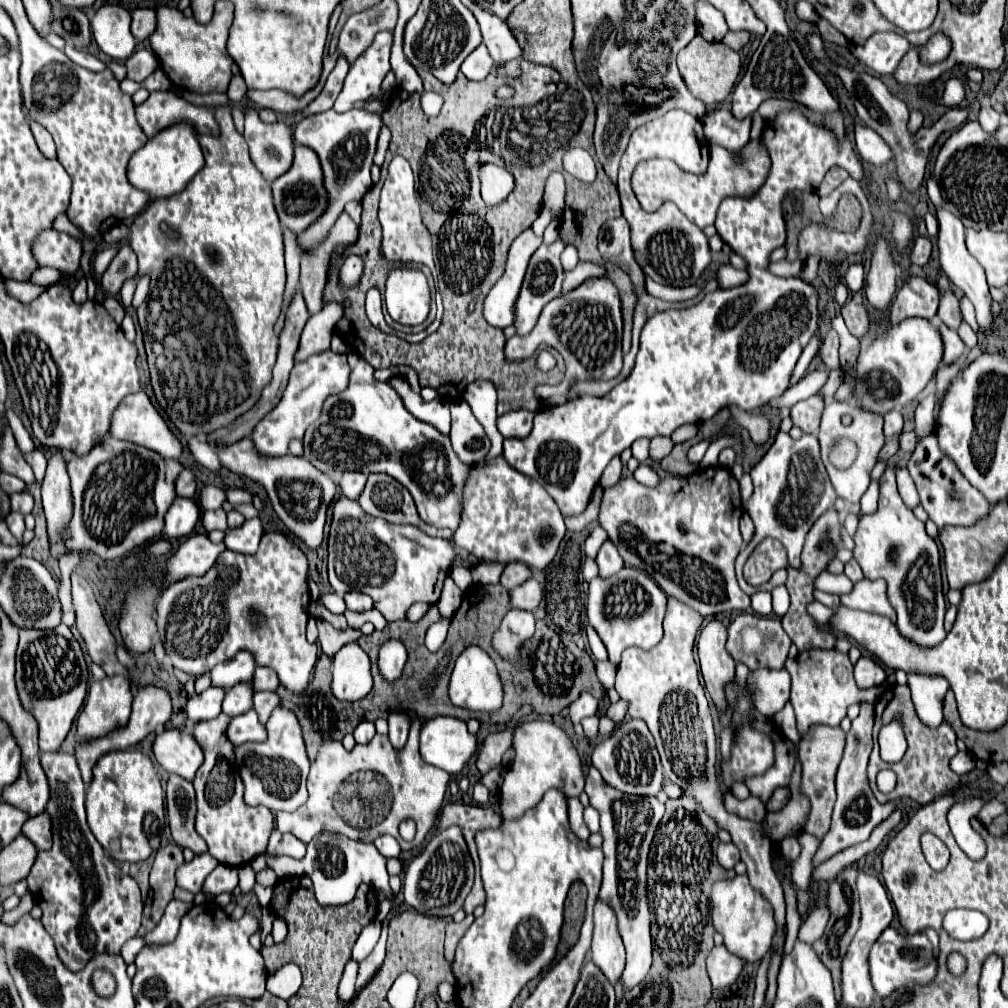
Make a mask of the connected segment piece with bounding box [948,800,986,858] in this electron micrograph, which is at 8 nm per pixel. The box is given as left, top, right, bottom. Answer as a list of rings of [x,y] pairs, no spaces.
[[[970,800],[970,802],[958,802],[950,808],[948,814],[948,822],[952,828],[952,834],[958,842],[958,846],[972,858],[972,850],[966,850],[966,824],[970,822],[972,816],[976,816],[976,810],[980,810],[980,806],[986,804],[982,800]]]

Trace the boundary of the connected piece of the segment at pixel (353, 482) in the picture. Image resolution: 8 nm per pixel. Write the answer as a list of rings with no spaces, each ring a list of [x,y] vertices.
[[[344,472],[342,474],[342,480],[340,480],[340,488],[342,488],[342,494],[350,500],[358,500],[362,490],[364,490],[364,484],[366,484],[366,474],[362,472]]]

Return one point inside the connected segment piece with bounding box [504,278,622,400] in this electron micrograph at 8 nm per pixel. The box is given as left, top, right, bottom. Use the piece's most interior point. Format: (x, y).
(584, 325)

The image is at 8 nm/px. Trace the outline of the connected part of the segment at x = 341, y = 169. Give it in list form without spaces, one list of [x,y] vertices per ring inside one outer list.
[[[352,108],[348,112],[334,112],[326,110],[320,114],[312,114],[310,118],[302,118],[294,130],[294,140],[302,146],[308,146],[316,152],[322,174],[324,174],[324,188],[328,194],[328,208],[320,214],[320,218],[310,224],[300,236],[298,244],[302,252],[312,250],[324,238],[328,236],[330,228],[342,214],[346,202],[352,200],[362,200],[362,196],[370,190],[372,180],[370,180],[370,166],[372,166],[372,156],[376,150],[376,140],[378,140],[378,130],[382,128],[382,116],[366,112],[362,108]]]

